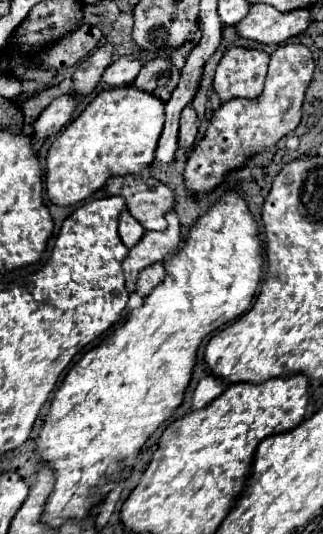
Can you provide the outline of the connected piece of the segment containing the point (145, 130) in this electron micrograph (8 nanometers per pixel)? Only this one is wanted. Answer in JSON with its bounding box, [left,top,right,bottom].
[46,86,164,206]

